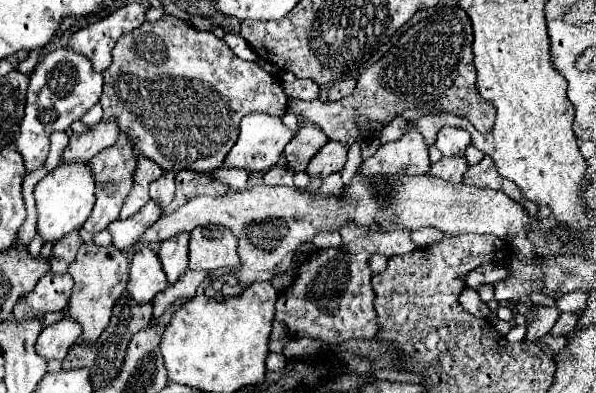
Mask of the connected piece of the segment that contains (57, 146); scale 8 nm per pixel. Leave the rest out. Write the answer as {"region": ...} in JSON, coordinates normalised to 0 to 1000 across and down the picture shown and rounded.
{"region":[[[89,336],[86,341],[86,382],[82,382],[82,397],[79,397],[79,412],[76,412],[76,422],[86,433],[86,422],[82,422],[82,412],[89,407],[89,427],[96,427],[96,417],[99,417],[99,392],[106,387],[106,377],[112,372],[112,361],[116,361],[116,351],[112,351],[112,341],[109,336]]]}

